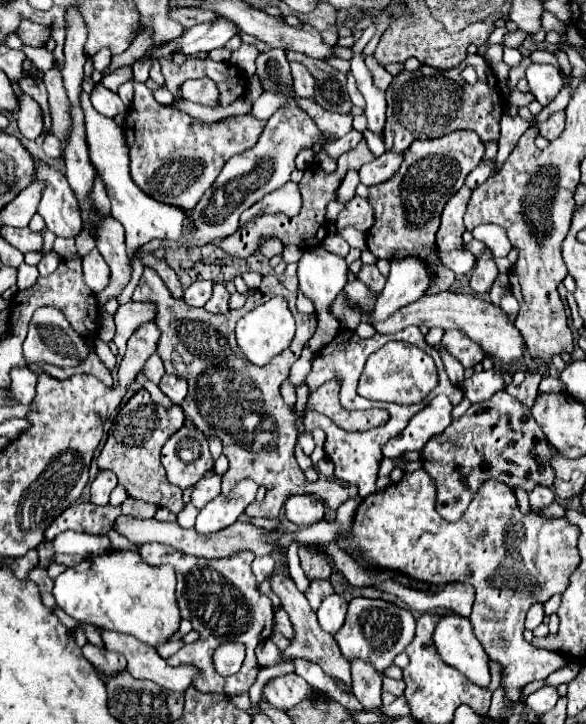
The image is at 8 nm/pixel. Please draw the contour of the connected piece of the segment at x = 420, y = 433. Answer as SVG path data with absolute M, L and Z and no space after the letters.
M436 396L426 408L422 408L422 412L414 414L410 418L410 424L402 430L400 436L396 436L394 440L388 440L382 448L384 458L400 458L406 452L412 450L422 450L426 446L426 442L430 438L434 438L436 434L440 434L442 430L446 430L452 422L452 404L446 396Z

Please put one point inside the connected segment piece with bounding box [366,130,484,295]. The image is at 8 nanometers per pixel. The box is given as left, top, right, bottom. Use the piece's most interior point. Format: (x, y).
(407, 209)

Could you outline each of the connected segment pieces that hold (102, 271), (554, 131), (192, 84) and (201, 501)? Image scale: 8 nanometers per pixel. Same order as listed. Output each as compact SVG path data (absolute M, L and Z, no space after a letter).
M94 248L88 256L84 256L82 264L84 264L84 280L88 282L88 286L96 294L100 294L110 282L110 268L104 262L102 254L98 252L98 248Z
M554 112L548 120L540 122L538 128L540 128L540 136L544 136L546 140L554 140L562 134L562 128L566 124L566 118L564 118L564 112Z
M200 78L200 80L188 80L182 86L182 98L198 104L208 104L208 106L218 106L218 88L212 80Z
M220 476L204 478L192 490L192 504L200 510L204 504L208 504L210 498L214 498L218 494L220 494Z

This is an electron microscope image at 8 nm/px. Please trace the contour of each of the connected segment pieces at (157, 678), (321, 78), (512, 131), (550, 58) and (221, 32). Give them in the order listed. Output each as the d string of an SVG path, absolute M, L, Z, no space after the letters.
M100 630L100 636L106 650L118 652L128 660L128 672L134 678L150 680L160 688L174 692L184 692L186 688L190 688L194 668L186 666L172 668L164 658L160 658L160 654L154 648L138 642L134 636L112 630Z
M286 52L288 60L296 60L300 64L304 64L308 68L308 72L314 76L316 80L316 94L314 100L330 110L330 112L338 112L338 114L350 114L350 98L346 96L346 88L342 82L346 82L346 76L342 72L338 72L336 68L332 68L326 62L320 60L310 60L308 56L302 56L298 52Z
M504 114L500 120L500 140L498 140L498 156L496 156L496 168L500 168L504 164L504 156L512 152L514 144L518 142L518 138L536 124L536 118L532 116L532 120L524 120L520 116L508 116Z
M536 50L536 51L533 51L533 52L530 54L530 59L531 59L532 63L549 63L549 64L553 64L554 66L556 66L556 67L559 69L561 76L564 76L564 74L563 74L562 71L560 70L560 66L559 66L558 62L557 62L556 58L555 58L552 54L550 54L550 53L546 52L546 51L542 51L542 50Z
M218 16L212 22L204 22L204 24L188 28L178 42L170 42L170 44L160 46L160 48L150 48L148 54L152 54L154 58L168 56L174 52L194 56L196 52L210 52L214 48L222 48L238 32L240 30L232 20Z

